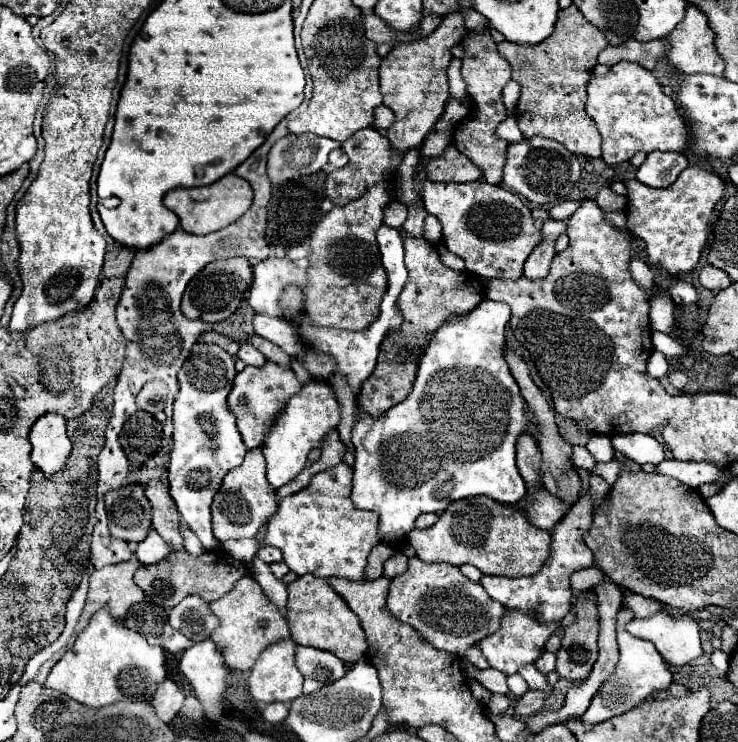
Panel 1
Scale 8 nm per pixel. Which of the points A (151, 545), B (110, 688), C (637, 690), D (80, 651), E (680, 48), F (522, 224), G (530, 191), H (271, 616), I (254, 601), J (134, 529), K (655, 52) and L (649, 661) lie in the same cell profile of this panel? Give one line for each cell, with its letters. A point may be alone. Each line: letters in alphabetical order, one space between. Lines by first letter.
A
B D
C L
E
F
G
H I
J
K

